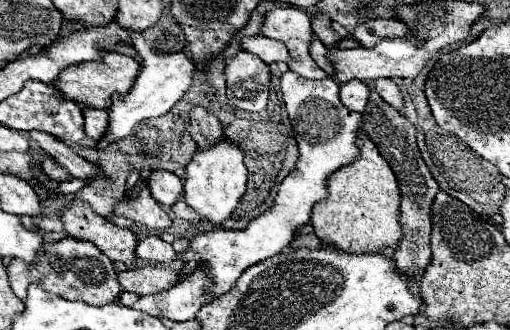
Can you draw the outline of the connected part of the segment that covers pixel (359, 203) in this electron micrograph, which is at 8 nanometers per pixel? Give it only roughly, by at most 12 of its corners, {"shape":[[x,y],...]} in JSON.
{"shape":[[364,134],[312,208],[322,242],[354,254],[402,242],[400,188]]}

